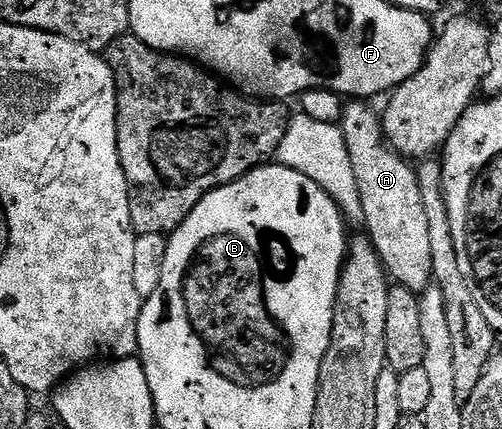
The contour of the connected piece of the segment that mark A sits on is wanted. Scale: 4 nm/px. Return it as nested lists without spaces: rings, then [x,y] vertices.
[[[350,100],[340,110],[342,135],[348,144],[352,172],[356,172],[358,190],[362,194],[362,218],[371,230],[366,229],[372,235],[387,275],[397,285],[418,294],[433,281],[432,248],[429,247],[429,227],[424,220],[418,175],[406,158],[387,145],[379,111],[370,106],[373,105],[362,100]]]

